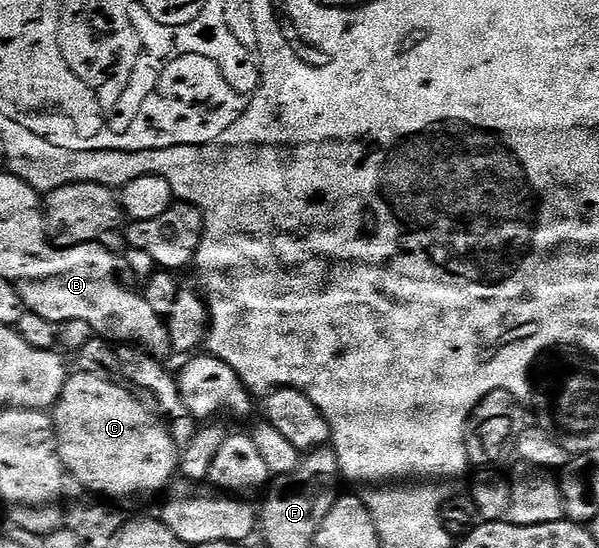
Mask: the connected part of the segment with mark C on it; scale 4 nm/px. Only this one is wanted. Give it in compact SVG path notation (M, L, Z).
M76 371L69 376L66 387L54 406L60 461L71 480L101 498L152 497L155 493L162 492L172 480L177 480L181 450L172 438L169 426L136 398L137 394L131 388L116 384L120 383L93 373Z

